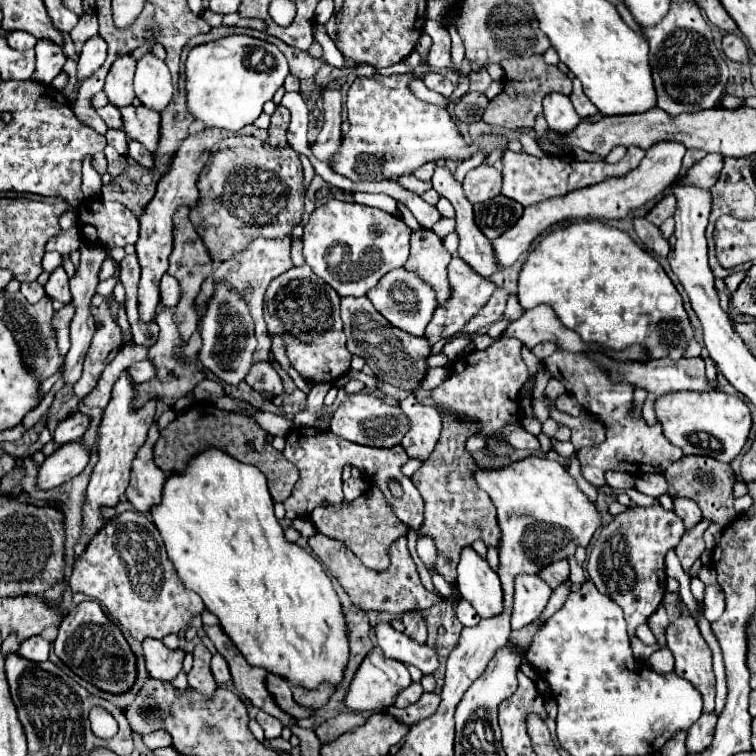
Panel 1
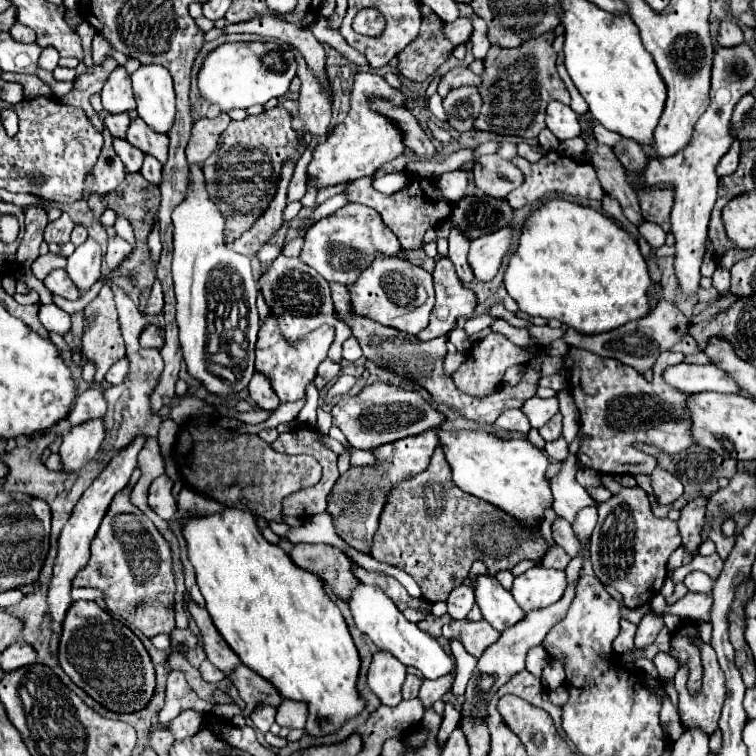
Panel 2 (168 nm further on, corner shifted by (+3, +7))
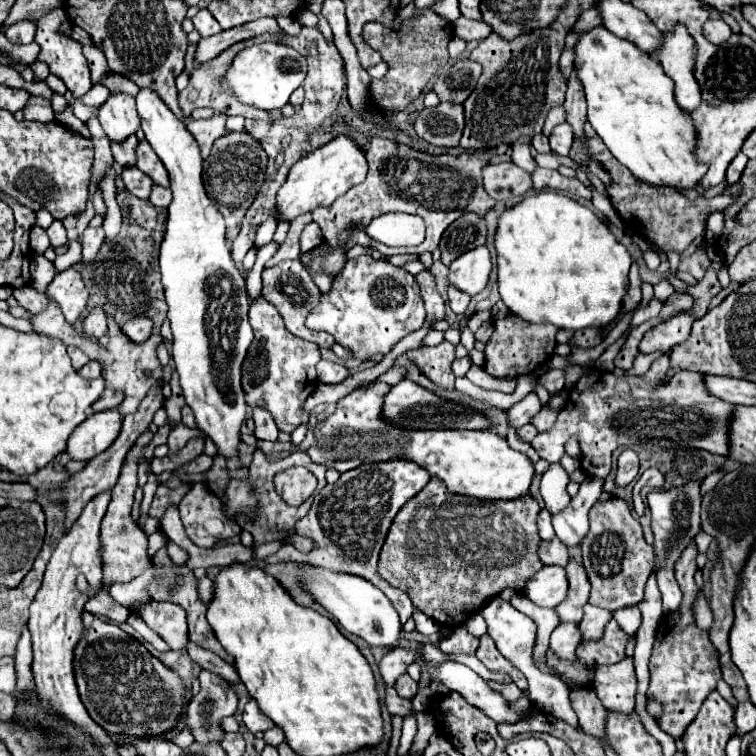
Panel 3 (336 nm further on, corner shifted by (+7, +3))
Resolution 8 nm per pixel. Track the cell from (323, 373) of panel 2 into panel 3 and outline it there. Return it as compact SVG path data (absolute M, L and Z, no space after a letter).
M320 360L316 370L318 370L318 382L324 382L324 384L338 384L350 376L350 370L344 364L326 362L326 360Z

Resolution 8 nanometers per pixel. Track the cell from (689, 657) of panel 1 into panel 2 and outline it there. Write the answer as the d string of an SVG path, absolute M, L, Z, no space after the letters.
M696 638L696 648L700 650L700 658L702 658L702 688L696 692L696 694L690 694L688 690L688 666L680 666L680 670L676 672L674 676L674 686L678 690L678 706L680 706L680 718L684 722L686 728L692 728L692 726L698 726L702 728L708 736L718 728L718 718L720 718L720 706L724 702L724 672L720 670L718 666L718 660L716 660L716 652L712 650L710 644L706 644L704 640Z

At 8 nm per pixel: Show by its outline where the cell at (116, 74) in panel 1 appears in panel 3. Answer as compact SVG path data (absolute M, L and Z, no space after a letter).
M118 92L112 94L98 110L98 120L110 142L124 142L140 128L136 102L132 96Z

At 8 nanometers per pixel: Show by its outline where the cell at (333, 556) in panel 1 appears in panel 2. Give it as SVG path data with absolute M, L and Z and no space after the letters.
M296 544L290 558L300 568L318 574L344 602L350 602L354 588L360 584L352 572L352 560L330 544Z

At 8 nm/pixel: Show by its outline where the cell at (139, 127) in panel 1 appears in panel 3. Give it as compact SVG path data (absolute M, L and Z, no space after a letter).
M142 140L136 148L136 158L138 158L138 170L142 170L148 178L152 178L154 184L168 188L168 172L164 170L164 164L160 162L160 158L156 158L156 152L152 150L152 146L148 146L146 140Z

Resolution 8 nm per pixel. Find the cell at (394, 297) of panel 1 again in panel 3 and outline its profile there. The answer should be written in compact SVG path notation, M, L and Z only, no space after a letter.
M356 256L346 260L344 268L340 270L340 274L336 274L332 278L332 288L330 292L320 296L318 306L314 306L310 310L310 314L306 316L306 326L310 330L324 330L328 334L334 336L334 340L348 348L354 358L358 360L368 360L374 354L388 354L388 350L402 340L404 336L408 336L414 330L420 330L422 324L426 320L426 310L422 306L422 298L420 298L420 288L416 286L416 278L408 272L404 272L398 266L392 266L388 262L374 262L372 256Z

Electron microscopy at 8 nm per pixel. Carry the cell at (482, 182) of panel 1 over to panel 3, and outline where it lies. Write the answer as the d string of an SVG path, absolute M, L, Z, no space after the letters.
M512 162L488 164L482 170L482 174L484 174L486 192L498 202L506 202L510 198L520 198L532 190L530 172L518 168Z

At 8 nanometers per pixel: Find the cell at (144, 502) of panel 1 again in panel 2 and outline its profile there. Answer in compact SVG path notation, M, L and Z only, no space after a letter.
M158 476L152 480L148 490L148 506L164 520L170 520L174 516L178 506L172 496L172 480L168 476Z

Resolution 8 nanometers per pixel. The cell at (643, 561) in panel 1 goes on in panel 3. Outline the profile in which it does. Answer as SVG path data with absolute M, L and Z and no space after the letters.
M606 500L590 510L590 530L582 540L582 558L588 572L592 592L590 604L610 612L626 606L636 606L644 598L644 586L652 574L652 546L644 542L642 526L630 514L624 500Z

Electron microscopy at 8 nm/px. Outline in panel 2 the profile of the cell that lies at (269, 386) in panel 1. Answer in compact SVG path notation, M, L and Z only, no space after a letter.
M254 372L248 390L250 390L250 398L264 410L274 410L280 404L270 380L262 372Z

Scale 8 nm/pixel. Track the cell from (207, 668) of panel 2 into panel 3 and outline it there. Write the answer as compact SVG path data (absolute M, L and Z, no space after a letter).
M208 670L200 672L200 692L188 704L186 728L200 744L222 742L222 718L234 716L238 708L238 694L230 682Z

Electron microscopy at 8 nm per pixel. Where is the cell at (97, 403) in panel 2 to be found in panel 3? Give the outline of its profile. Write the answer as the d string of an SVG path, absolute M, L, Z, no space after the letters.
M106 388L106 390L102 392L102 396L100 396L100 400L94 402L92 410L94 410L94 412L102 412L102 410L108 410L108 408L116 408L122 400L124 400L124 392Z

